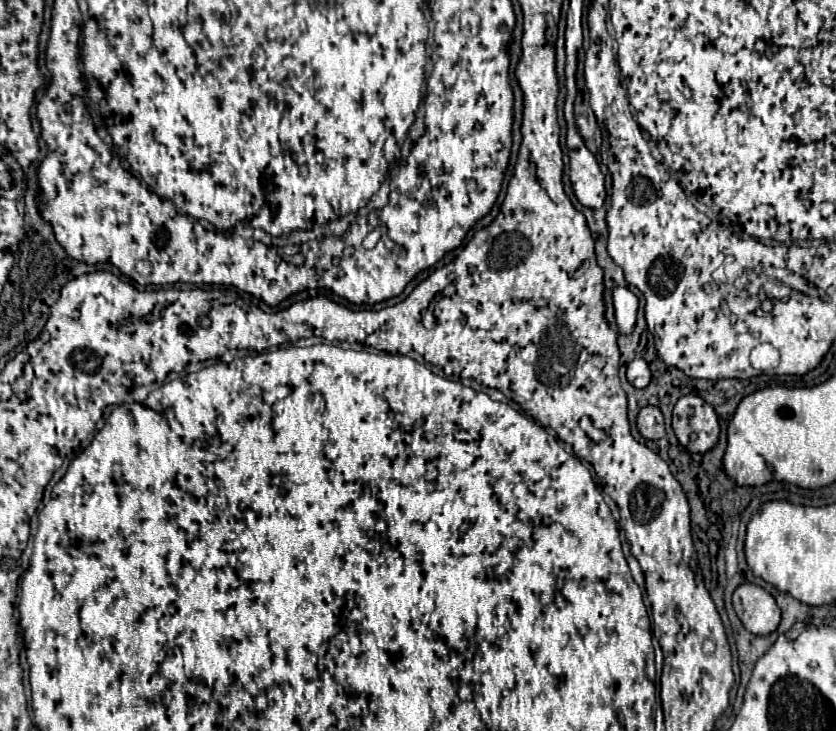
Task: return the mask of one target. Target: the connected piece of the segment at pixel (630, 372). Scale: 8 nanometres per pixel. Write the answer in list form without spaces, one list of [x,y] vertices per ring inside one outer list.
[[[633,359],[629,365],[627,365],[627,381],[637,387],[637,389],[645,389],[651,381],[651,371],[645,363],[645,359]]]

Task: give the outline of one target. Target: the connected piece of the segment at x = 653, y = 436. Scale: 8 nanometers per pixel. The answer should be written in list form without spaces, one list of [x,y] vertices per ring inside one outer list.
[[[651,405],[643,407],[637,417],[637,429],[645,439],[651,441],[661,439],[665,435],[665,427],[663,427],[663,415],[659,407],[651,407]]]

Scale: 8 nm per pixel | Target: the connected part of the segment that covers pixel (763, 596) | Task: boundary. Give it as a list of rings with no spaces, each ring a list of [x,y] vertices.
[[[743,583],[735,589],[733,607],[745,629],[753,635],[765,637],[781,623],[781,611],[775,605],[775,599],[753,583]]]

